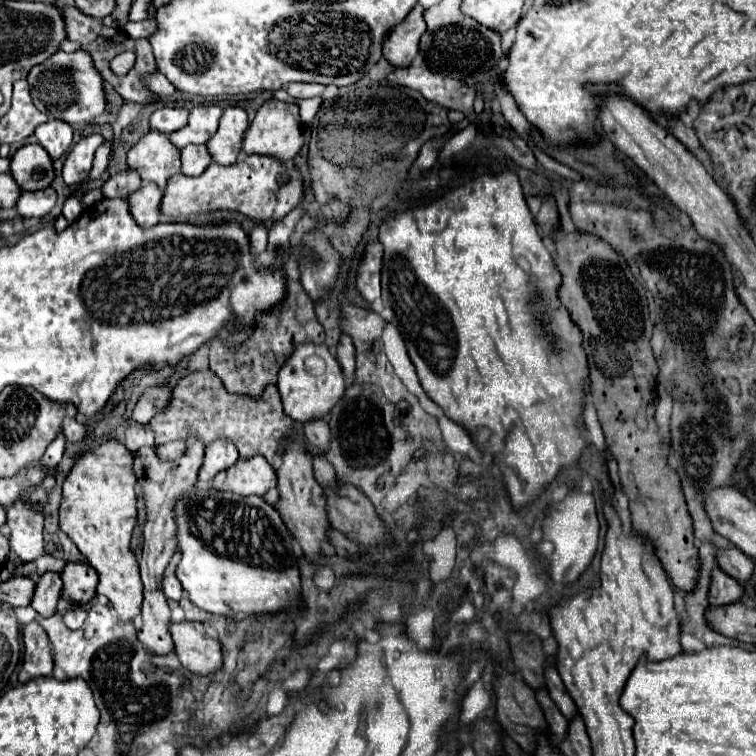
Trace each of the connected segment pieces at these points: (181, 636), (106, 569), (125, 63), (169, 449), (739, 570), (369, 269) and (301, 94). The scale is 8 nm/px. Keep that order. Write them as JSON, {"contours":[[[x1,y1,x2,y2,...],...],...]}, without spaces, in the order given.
{"contours":[[[198,621,172,623,174,651,180,663,194,675,210,675,222,669,220,643,208,637,206,629]],[[106,441,100,447,92,449,90,453,88,451,82,453,64,481,64,499,60,505,60,529,76,543,80,553,96,569,100,577,96,593,108,599,108,603,118,613,120,621,136,619,140,615,140,605,142,605,142,581,138,575,138,561,130,547,132,531,138,517,136,493,134,493,136,475,132,471,132,463,134,463,132,453,118,441]],[[124,51,124,53,116,55,114,61,110,63,110,69,116,75,126,75,134,67,134,57,136,57,136,53,132,53,132,51]],[[172,441,156,449,160,459,180,459,186,453,186,441]],[[728,547,716,549,716,563,724,573,728,573,738,581,748,581,754,569,754,563,750,557,746,557,738,549,728,549]],[[378,241,368,243,366,255,364,255,364,261,362,261,360,269,358,269,358,279,356,279,358,291,360,291,360,295,362,295,368,303,374,303,376,299,380,299,382,257,384,257,382,245,380,245]],[[292,83,288,85,288,95,292,95,294,99,308,99,322,95,324,88,324,85,317,83]]]}

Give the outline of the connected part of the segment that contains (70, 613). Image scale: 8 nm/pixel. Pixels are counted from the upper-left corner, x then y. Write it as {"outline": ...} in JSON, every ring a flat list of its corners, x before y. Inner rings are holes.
{"outline":[[72,607,64,613,64,623,68,629,80,629,86,619,86,611,82,607]]}

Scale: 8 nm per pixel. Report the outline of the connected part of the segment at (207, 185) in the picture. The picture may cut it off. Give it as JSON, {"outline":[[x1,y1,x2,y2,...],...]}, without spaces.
{"outline":[[248,155,244,161,234,165,210,165,202,175,188,177,178,173,168,181,164,191,164,199,160,203,160,211,166,217,188,217,198,215,212,209,232,209,248,215,256,221,282,219,296,205,304,201,304,179,302,173,294,169,286,169,282,161,266,155]]}

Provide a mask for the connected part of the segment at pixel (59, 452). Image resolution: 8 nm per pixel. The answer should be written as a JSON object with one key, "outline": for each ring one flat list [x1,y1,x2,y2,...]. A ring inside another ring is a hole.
{"outline":[[60,433,60,437,56,437,56,441,52,441,52,445,48,445,44,457,40,459,40,465,46,465,46,467,58,465,62,455,64,455,64,449,66,449,66,443,64,443,64,437]]}

